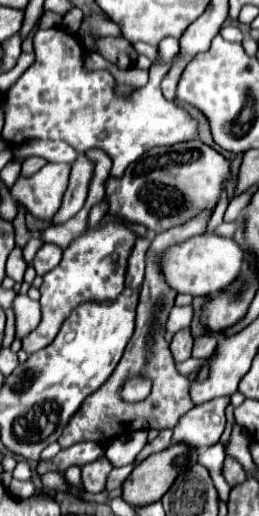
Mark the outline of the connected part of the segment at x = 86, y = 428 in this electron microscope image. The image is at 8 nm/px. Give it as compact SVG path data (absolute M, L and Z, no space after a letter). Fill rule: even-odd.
M201 216L201 220L191 220L189 224L183 224L181 228L171 228L169 232L157 234L153 238L151 248L145 258L145 280L141 286L141 296L139 296L139 306L137 306L135 334L129 340L123 358L119 360L115 372L105 382L105 386L101 386L99 392L89 396L89 400L85 400L85 404L79 408L79 412L73 416L73 420L69 420L69 424L65 426L65 432L57 440L61 448L69 448L75 442L87 442L87 440L107 446L111 440L129 436L135 430L173 428L179 422L179 418L193 408L193 402L189 398L189 380L177 372L175 362L169 352L169 342L165 340L165 326L167 326L169 312L175 306L177 292L175 292L175 288L171 288L165 282L165 276L161 272L161 258L171 246L183 244L185 240L189 240L197 234L203 234L207 220L209 220L209 216ZM135 376L143 376L143 378L151 380L153 388L145 400L127 402L127 400L123 400L121 390L123 390L125 382Z

